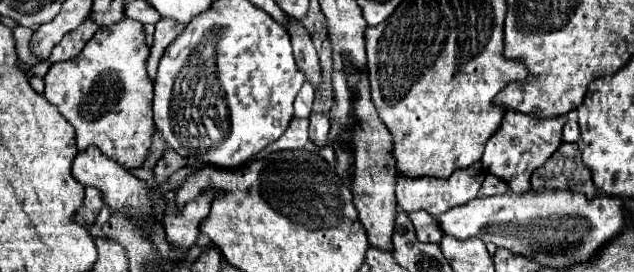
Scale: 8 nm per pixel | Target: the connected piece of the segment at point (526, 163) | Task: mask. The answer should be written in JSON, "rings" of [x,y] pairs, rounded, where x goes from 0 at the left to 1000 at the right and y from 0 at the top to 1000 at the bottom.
{"rings":[[[800,408],[790,445],[787,482],[778,489],[774,511],[768,518],[765,563],[759,577],[762,629],[793,658],[809,710],[834,702],[838,636],[847,614],[853,614],[863,592],[863,577],[882,540],[885,482],[888,482],[888,460],[894,452],[894,438],[897,438],[894,423],[882,423],[875,438],[850,438],[841,423],[825,423],[822,408]]]}

